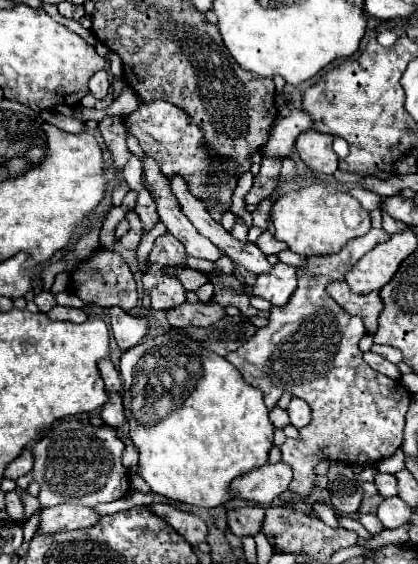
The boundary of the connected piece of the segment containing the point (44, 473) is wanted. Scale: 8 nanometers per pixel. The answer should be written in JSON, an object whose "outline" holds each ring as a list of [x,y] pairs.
{"outline":[[[65,420],[53,426],[33,446],[33,478],[41,484],[39,500],[43,506],[57,504],[81,504],[95,506],[99,502],[113,502],[125,496],[129,490],[129,478],[121,464],[125,444],[121,442],[117,428],[91,426],[77,420]]]}

